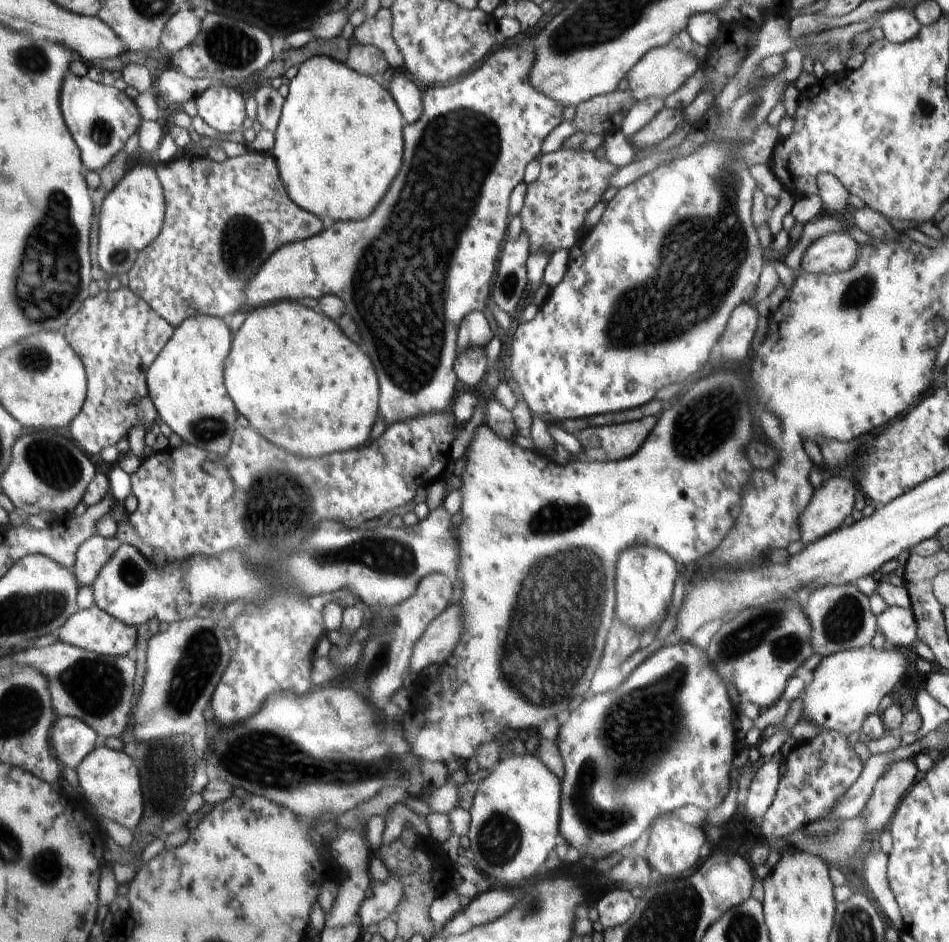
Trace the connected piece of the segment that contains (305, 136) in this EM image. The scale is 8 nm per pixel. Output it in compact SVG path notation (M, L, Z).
M323 55L304 60L288 88L288 96L281 107L279 124L274 133L275 144L272 150L288 195L304 210L319 215L327 223L330 222L328 218L362 220L370 216L402 166L402 116L392 100L394 96L390 96L374 80L360 78L346 64Z

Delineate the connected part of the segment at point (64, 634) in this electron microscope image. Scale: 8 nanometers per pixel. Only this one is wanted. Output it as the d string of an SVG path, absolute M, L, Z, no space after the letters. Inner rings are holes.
M94 603L90 608L79 609L74 616L70 616L58 630L59 640L78 646L86 651L98 655L124 657L136 646L136 626L122 622L114 615L108 614Z

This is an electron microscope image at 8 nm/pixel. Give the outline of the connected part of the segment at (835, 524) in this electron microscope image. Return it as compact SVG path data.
M850 467L838 476L826 480L823 486L816 488L816 494L808 506L808 514L804 513L802 526L803 544L811 544L835 533L842 526L844 518L852 512L856 502L856 488L850 480Z

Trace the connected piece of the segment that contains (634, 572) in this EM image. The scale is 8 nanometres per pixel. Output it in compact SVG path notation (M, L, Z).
M630 546L628 554L620 558L620 582L615 585L615 590L620 590L620 598L616 598L615 602L620 602L620 606L615 606L615 620L636 632L646 630L650 624L660 620L672 598L676 576L676 562L666 551L656 546Z

